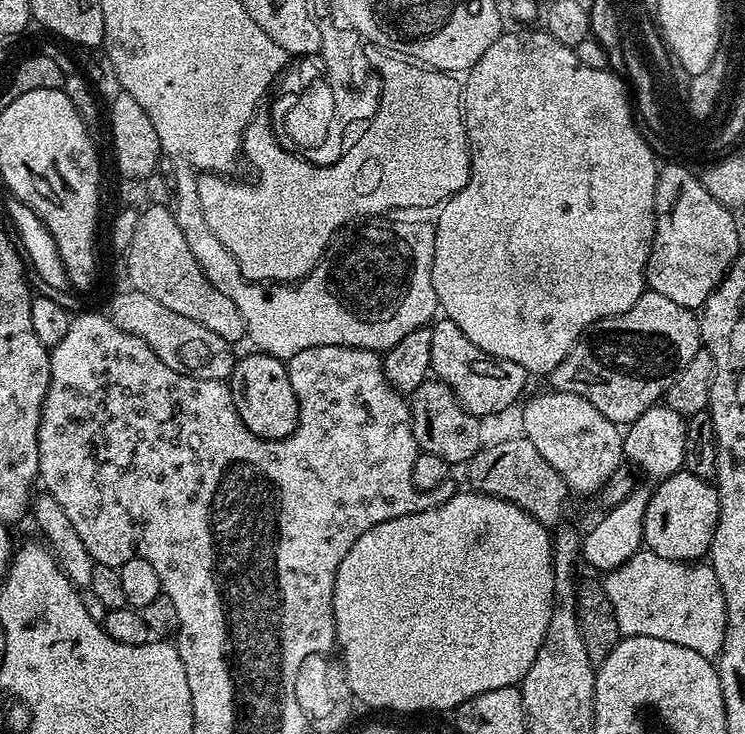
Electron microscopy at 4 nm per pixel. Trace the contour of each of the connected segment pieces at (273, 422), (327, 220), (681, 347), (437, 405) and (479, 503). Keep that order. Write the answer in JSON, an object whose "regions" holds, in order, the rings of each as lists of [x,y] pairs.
{"regions":[[[[252,350],[249,356],[241,355],[230,377],[230,395],[236,407],[236,419],[249,437],[260,442],[271,442],[294,434],[300,407],[285,361],[259,350]]],[[[399,56],[392,57],[392,80],[388,80],[388,92],[384,92],[383,109],[376,117],[376,125],[372,127],[370,134],[359,143],[347,159],[330,166],[312,166],[310,162],[302,162],[294,154],[290,154],[278,142],[278,138],[272,129],[272,117],[267,111],[257,110],[252,115],[250,122],[244,131],[244,137],[240,143],[240,151],[243,159],[248,159],[250,167],[256,171],[256,181],[253,184],[243,184],[240,180],[227,180],[224,174],[204,174],[197,179],[196,189],[198,190],[198,202],[202,206],[202,214],[206,218],[206,226],[226,246],[226,250],[238,262],[238,270],[248,280],[253,282],[267,282],[269,284],[290,284],[317,271],[320,261],[320,248],[324,248],[324,240],[328,240],[328,232],[336,228],[336,224],[344,224],[351,216],[360,216],[360,212],[380,212],[380,208],[392,208],[392,204],[432,204],[432,200],[440,200],[445,196],[447,200],[458,190],[462,190],[468,184],[472,173],[472,154],[468,151],[468,135],[464,129],[464,113],[462,111],[462,98],[456,90],[456,84],[448,80],[425,78],[420,75],[418,66],[409,66],[400,60]]],[[[646,290],[638,302],[630,306],[630,310],[602,318],[579,336],[570,354],[566,354],[566,358],[562,358],[562,362],[558,362],[556,369],[550,373],[551,387],[558,392],[569,392],[586,398],[586,402],[610,418],[610,422],[617,426],[627,426],[667,393],[676,373],[688,366],[701,347],[697,313],[686,306],[678,306],[678,302],[670,302],[666,294]]],[[[429,378],[410,394],[412,409],[412,433],[416,439],[416,447],[420,452],[438,454],[448,465],[467,465],[473,455],[482,447],[480,440],[481,421],[471,416],[460,404],[450,386],[441,380]]],[[[457,490],[449,500],[441,500],[438,506],[434,506],[425,512],[415,512],[414,514],[406,514],[402,518],[394,518],[382,522],[378,526],[374,526],[370,530],[366,530],[366,534],[362,534],[362,538],[358,538],[358,542],[354,542],[354,546],[350,546],[350,550],[346,554],[346,558],[342,558],[342,562],[338,566],[338,574],[334,578],[334,598],[332,599],[332,609],[334,610],[334,626],[336,627],[336,643],[338,652],[344,655],[342,659],[342,667],[348,685],[352,691],[353,697],[357,701],[360,700],[364,704],[369,704],[372,708],[389,708],[392,712],[444,712],[456,709],[459,704],[466,702],[470,698],[474,698],[478,694],[486,694],[486,690],[498,690],[499,688],[511,688],[519,685],[523,677],[530,670],[531,664],[538,654],[539,647],[542,646],[543,639],[546,636],[546,628],[550,623],[552,610],[552,597],[554,596],[554,578],[552,577],[552,539],[549,529],[540,524],[526,510],[519,508],[518,505],[512,504],[510,501],[502,499],[502,497],[488,496],[486,493],[473,490]]]]}

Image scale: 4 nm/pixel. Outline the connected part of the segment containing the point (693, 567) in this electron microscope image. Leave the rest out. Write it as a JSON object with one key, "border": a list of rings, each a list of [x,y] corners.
{"border":[[[642,548],[603,581],[621,637],[652,637],[674,642],[708,659],[719,655],[725,638],[725,596],[711,565],[687,564]]]}

